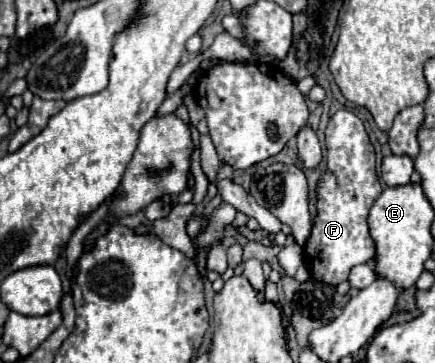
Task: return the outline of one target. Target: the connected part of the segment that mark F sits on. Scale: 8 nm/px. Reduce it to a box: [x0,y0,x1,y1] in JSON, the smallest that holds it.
[303,109,381,287]

